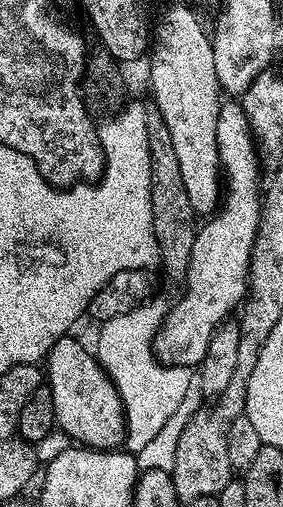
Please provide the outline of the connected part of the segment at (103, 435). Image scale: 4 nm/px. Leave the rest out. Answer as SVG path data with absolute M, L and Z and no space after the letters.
M72 335L60 337L46 358L46 385L52 390L59 432L89 449L112 451L125 444L123 400L91 348L83 349Z

